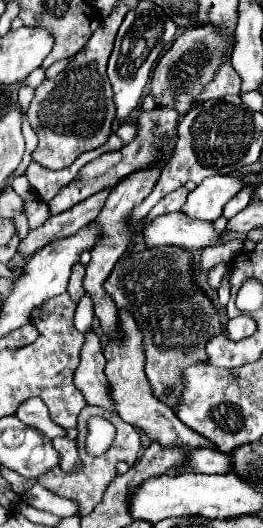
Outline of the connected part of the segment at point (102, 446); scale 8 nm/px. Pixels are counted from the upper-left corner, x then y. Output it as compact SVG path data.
M99 416L91 418L88 426L90 431L90 435L86 438L88 452L92 452L92 454L106 452L108 444L112 444L112 440L114 440L114 432L116 432L114 426Z

